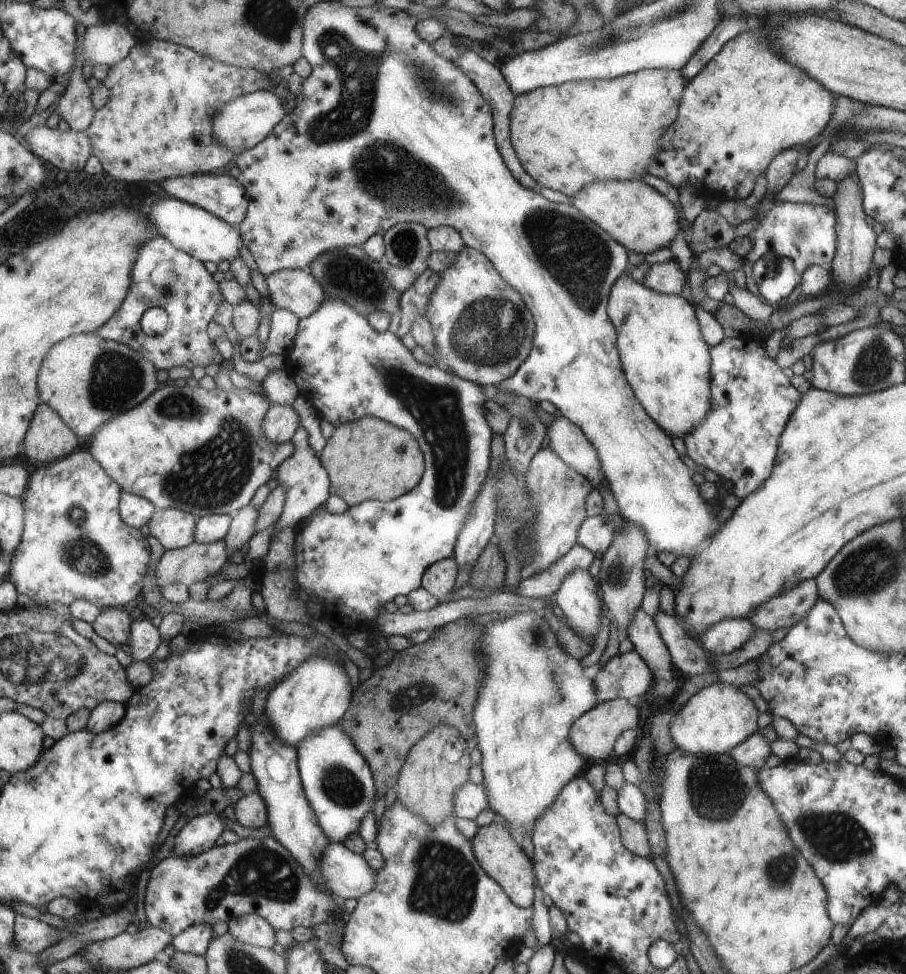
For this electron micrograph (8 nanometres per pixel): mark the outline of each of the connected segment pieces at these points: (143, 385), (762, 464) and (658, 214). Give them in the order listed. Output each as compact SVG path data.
M82 333L62 339L60 344L56 344L56 348L52 348L52 356L44 360L44 372L39 372L38 382L42 390L42 400L55 409L63 420L80 435L80 438L87 442L105 422L134 408L156 391L158 367L128 345L104 340L96 333Z
M751 334L738 338L725 337L711 348L711 410L691 431L681 437L686 441L687 455L700 466L716 472L732 484L732 494L743 499L755 491L771 475L778 462L779 440L786 430L788 419L802 399L802 394L792 388L788 376L782 372L780 364L766 354L762 341Z
M592 180L582 186L571 197L572 206L575 206L584 216L594 221L628 252L650 254L660 248L669 246L670 242L680 232L680 218L674 204L667 196L650 187L643 180Z

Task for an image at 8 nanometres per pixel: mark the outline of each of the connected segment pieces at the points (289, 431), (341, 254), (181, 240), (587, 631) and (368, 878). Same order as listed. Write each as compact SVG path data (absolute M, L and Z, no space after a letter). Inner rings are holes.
M271 403L264 420L265 437L275 443L287 443L299 430L300 417L290 404Z
M348 245L319 254L310 264L309 273L321 284L328 299L338 299L363 317L375 312L391 316L400 313L401 292L385 275L385 268L359 245Z
M172 197L164 198L153 205L146 212L157 226L158 234L166 237L177 249L187 252L204 263L218 264L222 260L230 262L239 256L240 248L244 244L242 244L242 236L236 226L220 220L207 209L200 208L199 205L191 205Z
M574 569L552 595L554 604L562 609L565 624L592 646L602 626L604 604L599 594L596 578L588 570Z
M342 843L330 844L321 859L321 873L334 896L358 900L377 884L377 870L364 855L350 851Z

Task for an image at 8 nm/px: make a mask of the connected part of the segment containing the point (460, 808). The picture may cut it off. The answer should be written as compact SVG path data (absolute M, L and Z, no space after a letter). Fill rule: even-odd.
M469 780L457 791L455 796L455 814L458 819L472 819L489 808L489 800L484 786Z

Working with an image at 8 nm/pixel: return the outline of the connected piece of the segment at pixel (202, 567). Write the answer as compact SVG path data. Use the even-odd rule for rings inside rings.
M224 540L212 544L194 542L187 547L165 551L154 568L156 585L158 588L171 584L189 587L215 575L228 558Z

